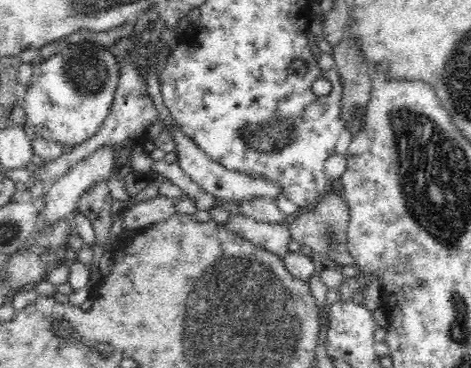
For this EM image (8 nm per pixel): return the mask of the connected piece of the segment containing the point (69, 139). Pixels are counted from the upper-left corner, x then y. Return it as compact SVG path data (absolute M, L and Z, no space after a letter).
M84 41L62 48L54 56L34 65L26 95L20 103L27 122L35 127L37 137L56 142L66 149L83 144L85 140L92 139L100 131L104 120L108 117L120 73L121 67L118 65L116 56L110 53L106 46Z

